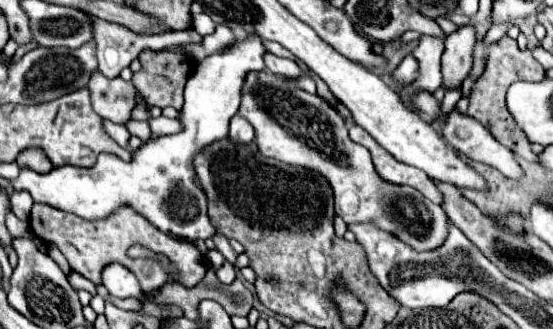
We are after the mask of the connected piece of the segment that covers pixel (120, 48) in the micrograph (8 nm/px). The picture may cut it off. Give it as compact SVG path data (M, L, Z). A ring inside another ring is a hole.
M93 18L93 20L95 20L95 44L97 44L99 70L101 70L105 76L109 76L109 78L119 76L119 72L121 72L123 68L127 68L127 66L131 64L131 60L135 60L137 54L139 54L141 50L145 50L145 48L163 50L163 48L167 48L167 46L197 43L202 40L202 36L193 30L193 28L184 31L167 32L165 34L159 34L159 36L141 36L141 34L131 32L131 30L125 28L125 26L111 24L111 22L105 22L105 20L99 20L99 18Z

